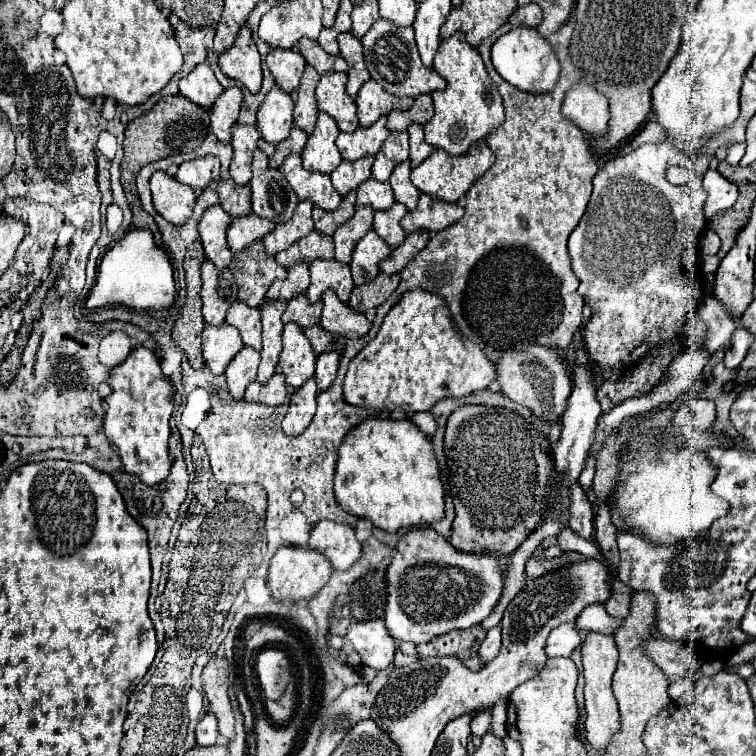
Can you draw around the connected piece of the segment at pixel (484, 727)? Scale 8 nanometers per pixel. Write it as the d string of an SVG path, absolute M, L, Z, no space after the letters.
M478 712L472 718L472 734L486 734L490 730L490 712Z

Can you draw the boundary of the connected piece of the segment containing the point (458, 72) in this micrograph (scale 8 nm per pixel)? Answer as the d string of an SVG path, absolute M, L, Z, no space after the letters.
M456 32L440 44L434 58L434 70L446 80L448 86L446 90L432 94L434 118L424 126L424 140L446 154L462 156L462 152L468 152L474 142L486 138L492 130L504 124L502 96L488 76L478 50L466 42L462 32Z

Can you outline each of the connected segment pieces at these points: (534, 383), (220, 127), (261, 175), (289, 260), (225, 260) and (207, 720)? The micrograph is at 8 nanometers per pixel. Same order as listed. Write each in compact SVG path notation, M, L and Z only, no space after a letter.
M532 344L526 350L514 350L514 356L500 356L496 362L496 374L502 386L502 394L530 408L532 414L540 420L556 422L564 414L566 400L572 390L572 378L564 358L556 350L538 344Z
M228 88L220 94L216 104L210 110L210 126L216 134L216 140L222 144L230 144L230 130L238 120L238 112L242 106L242 90Z
M254 150L250 190L254 214L276 224L288 222L298 206L298 196L290 188L282 170L268 168L268 156L262 150Z
M310 232L304 236L298 244L292 244L288 250L278 252L276 260L282 268L288 268L296 262L312 262L316 258L322 260L334 260L334 242L330 236L324 236L320 232Z
M218 204L218 206L208 208L198 224L206 258L210 262L214 262L214 266L220 270L228 268L228 264L232 262L232 256L234 256L226 242L226 230L228 230L230 222L232 222L232 218Z
M208 712L196 726L196 742L200 746L214 746L218 742L218 724L216 724L216 716L212 716L212 712Z

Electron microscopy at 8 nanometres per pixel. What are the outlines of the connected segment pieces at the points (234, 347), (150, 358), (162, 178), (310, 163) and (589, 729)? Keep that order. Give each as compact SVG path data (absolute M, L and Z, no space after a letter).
M228 324L206 326L202 332L202 354L212 374L224 374L226 366L242 350L242 346L244 342L238 330Z
M138 346L130 352L128 360L118 364L110 376L110 396L106 398L108 412L104 416L104 430L112 444L116 444L124 470L136 474L144 484L154 486L168 478L168 438L170 438L170 414L172 414L172 382L162 374L156 354Z
M154 172L150 188L154 208L162 218L178 226L190 220L196 204L196 194L192 188L180 184L176 178L170 178L166 172Z
M320 112L316 130L308 138L308 144L302 152L302 166L312 172L330 174L342 162L342 156L334 144L338 134L340 134L340 130L338 130L336 122L330 116Z
M588 632L586 640L582 644L582 668L584 668L584 700L586 700L586 740L596 750L606 750L606 746L612 742L614 734L620 732L620 712L618 702L612 694L612 674L616 670L618 662L618 648L614 642L614 636L600 634L600 632Z

